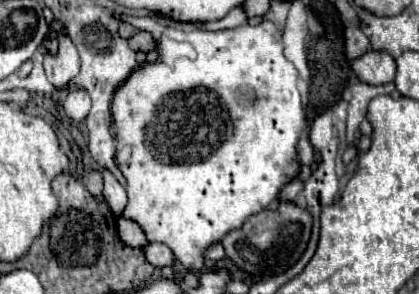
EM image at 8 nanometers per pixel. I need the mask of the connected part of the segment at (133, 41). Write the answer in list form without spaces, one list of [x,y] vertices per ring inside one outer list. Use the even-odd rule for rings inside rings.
[[[138,31],[134,37],[130,37],[130,47],[132,47],[134,51],[144,51],[144,53],[148,53],[148,51],[156,49],[156,41],[152,39],[150,33]]]

